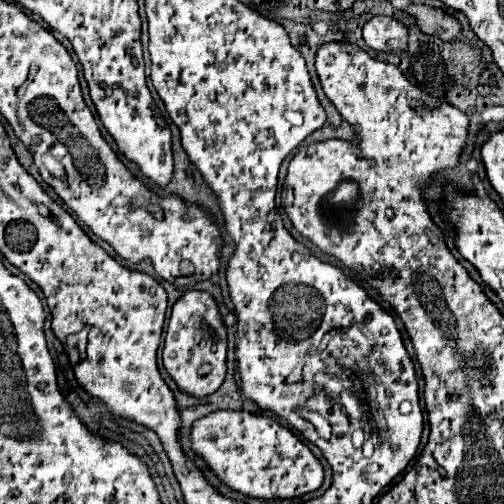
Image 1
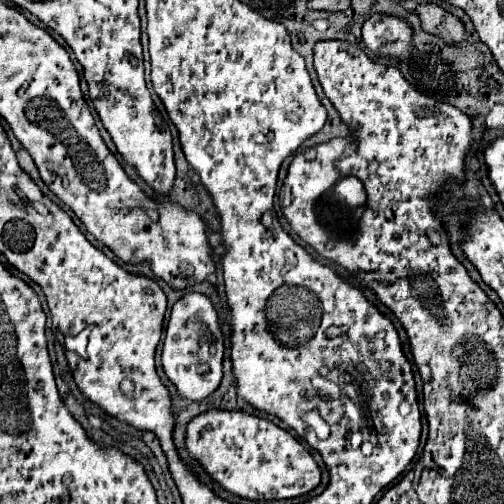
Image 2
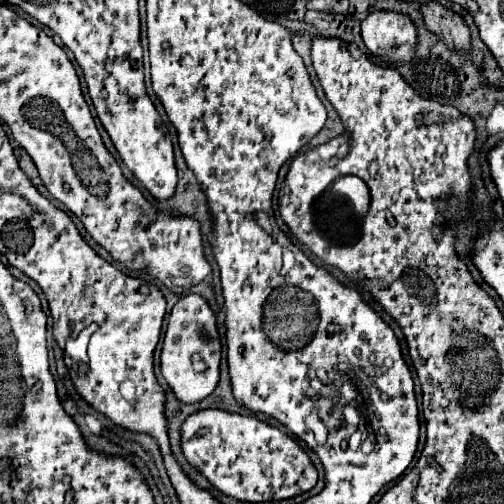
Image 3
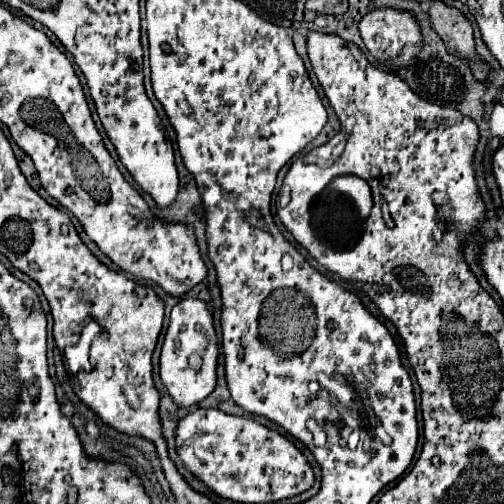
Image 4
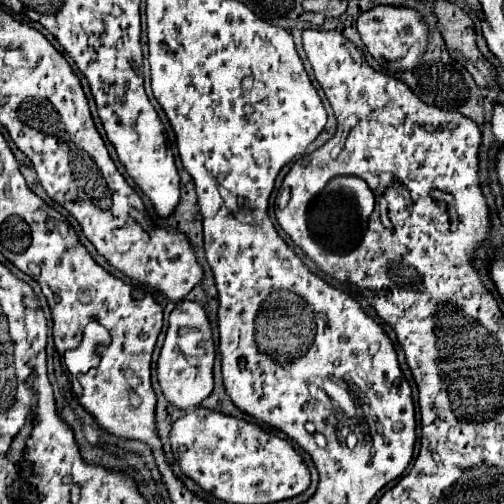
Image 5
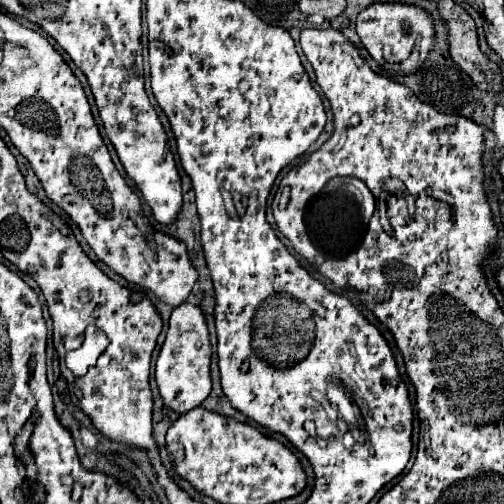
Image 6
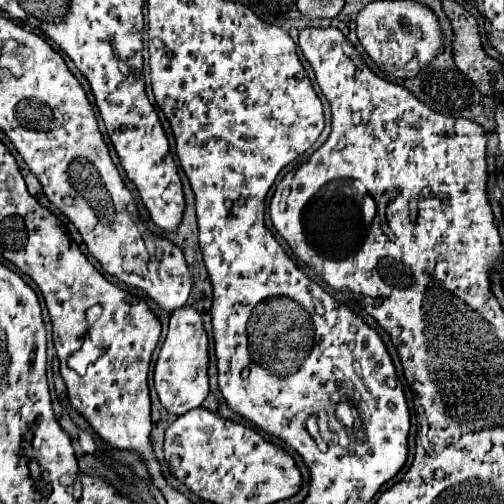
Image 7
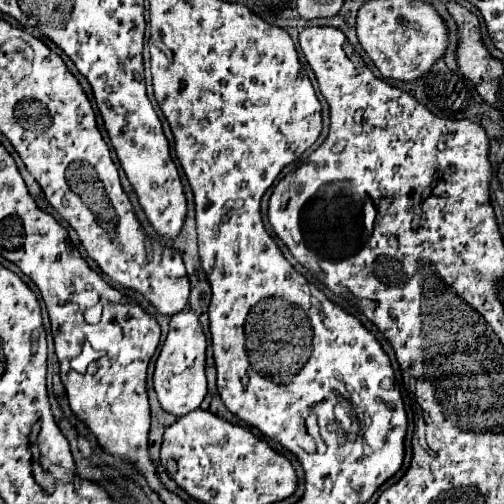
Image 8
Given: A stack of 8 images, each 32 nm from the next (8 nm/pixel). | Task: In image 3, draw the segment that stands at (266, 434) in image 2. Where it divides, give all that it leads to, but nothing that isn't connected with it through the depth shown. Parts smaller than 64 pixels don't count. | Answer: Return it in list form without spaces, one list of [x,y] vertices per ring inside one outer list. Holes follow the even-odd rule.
[[[216,408],[198,410],[184,420],[180,428],[180,446],[188,464],[194,466],[218,492],[242,502],[274,502],[292,498],[308,492],[318,480],[314,464],[310,462],[308,454],[296,444],[296,440],[292,440],[278,428],[260,422],[256,416],[240,416]]]

